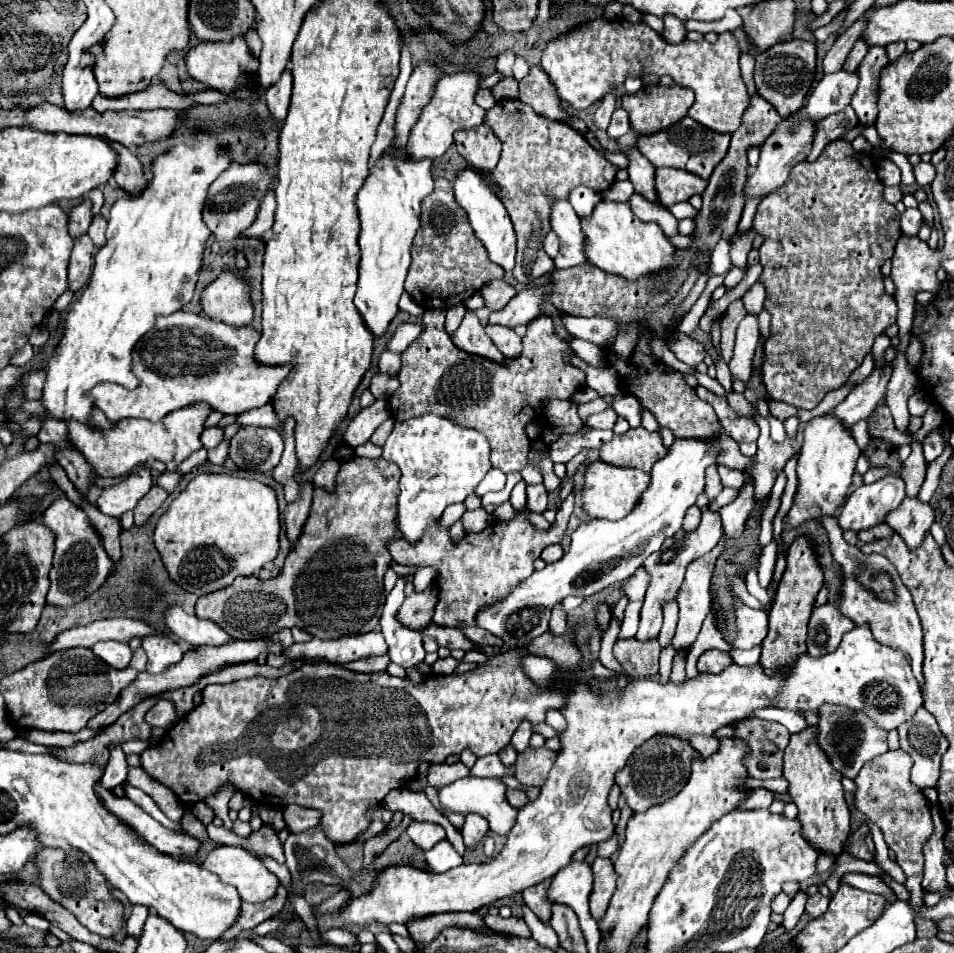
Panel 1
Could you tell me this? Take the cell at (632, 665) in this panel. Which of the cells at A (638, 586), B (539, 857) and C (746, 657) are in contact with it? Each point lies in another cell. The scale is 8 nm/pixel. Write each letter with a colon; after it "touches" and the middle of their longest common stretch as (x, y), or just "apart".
A: apart
B: touches (638, 678)
C: apart

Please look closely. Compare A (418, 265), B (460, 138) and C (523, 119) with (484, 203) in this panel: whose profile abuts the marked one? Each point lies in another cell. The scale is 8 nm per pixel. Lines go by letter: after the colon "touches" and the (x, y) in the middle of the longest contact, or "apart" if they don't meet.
A: touches (473, 231)
B: touches (476, 169)
C: touches (512, 226)

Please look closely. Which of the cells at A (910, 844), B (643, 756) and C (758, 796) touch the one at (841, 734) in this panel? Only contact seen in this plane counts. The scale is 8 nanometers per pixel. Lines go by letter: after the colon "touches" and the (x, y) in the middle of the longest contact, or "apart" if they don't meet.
A: touches (868, 761)
B: apart
C: apart

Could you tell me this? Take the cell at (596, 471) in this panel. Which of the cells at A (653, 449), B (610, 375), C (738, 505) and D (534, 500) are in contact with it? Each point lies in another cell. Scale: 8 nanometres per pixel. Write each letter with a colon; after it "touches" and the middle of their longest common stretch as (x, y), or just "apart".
A: touches (624, 467)
B: apart
C: apart
D: apart

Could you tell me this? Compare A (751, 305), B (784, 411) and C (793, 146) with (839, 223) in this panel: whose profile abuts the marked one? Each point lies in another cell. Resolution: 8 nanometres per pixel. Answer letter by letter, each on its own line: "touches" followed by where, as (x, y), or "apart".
A: touches (765, 291)
B: touches (785, 402)
C: touches (784, 182)

